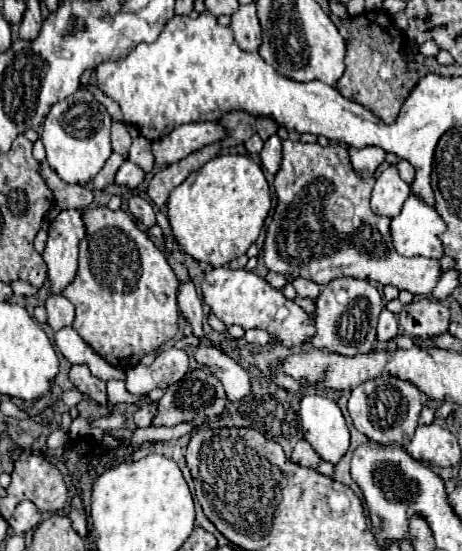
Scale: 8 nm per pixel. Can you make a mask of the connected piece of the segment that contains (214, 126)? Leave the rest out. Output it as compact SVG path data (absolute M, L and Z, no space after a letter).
M220 122L184 124L184 126L178 126L176 130L172 130L166 138L152 142L154 160L160 166L174 164L208 144L222 142L226 136L228 136L228 132Z

